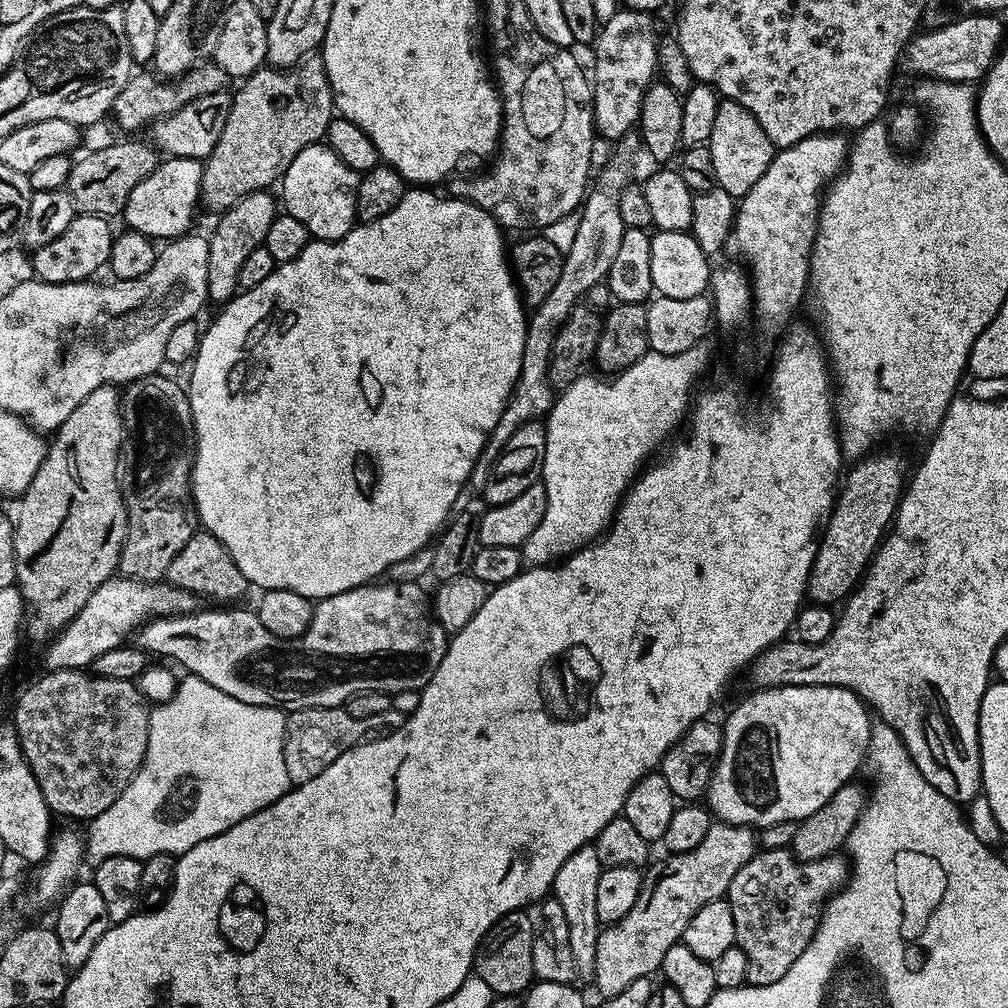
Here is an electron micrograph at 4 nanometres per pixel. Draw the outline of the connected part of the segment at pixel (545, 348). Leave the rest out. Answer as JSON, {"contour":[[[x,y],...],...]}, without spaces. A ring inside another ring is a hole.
{"contour":[[[612,156],[605,162],[604,169],[598,172],[595,173],[594,183],[579,209],[574,246],[570,246],[570,250],[564,253],[562,274],[558,274],[558,282],[554,290],[546,294],[546,302],[535,305],[528,316],[526,350],[522,352],[522,370],[518,370],[518,382],[502,410],[502,418],[498,418],[498,426],[494,426],[494,430],[488,435],[488,441],[484,444],[482,454],[467,484],[458,494],[457,509],[468,510],[472,504],[472,496],[479,497],[483,493],[486,486],[486,474],[490,474],[490,464],[504,453],[510,438],[514,438],[514,433],[518,431],[518,428],[526,426],[526,422],[531,420],[547,417],[557,397],[548,373],[554,350],[554,338],[560,327],[568,321],[568,316],[583,301],[580,299],[595,284],[603,285],[608,279],[610,265],[614,263],[614,257],[619,244],[622,243],[622,234],[625,230],[620,213],[620,196],[633,179],[632,164],[624,156]]]}

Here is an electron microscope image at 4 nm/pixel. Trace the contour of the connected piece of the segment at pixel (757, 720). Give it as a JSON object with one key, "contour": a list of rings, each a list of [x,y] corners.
{"contour":[[[786,686],[756,690],[751,694],[753,696],[746,697],[729,714],[728,721],[723,721],[722,750],[708,783],[707,807],[717,821],[742,824],[753,830],[778,822],[802,821],[814,814],[818,806],[826,806],[834,793],[855,777],[852,775],[859,768],[861,771],[868,755],[873,717],[855,692],[838,686]]]}

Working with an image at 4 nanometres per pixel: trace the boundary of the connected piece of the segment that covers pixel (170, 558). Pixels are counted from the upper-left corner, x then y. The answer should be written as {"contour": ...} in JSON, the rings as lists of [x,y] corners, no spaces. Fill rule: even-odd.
{"contour":[[[153,374],[143,376],[141,380],[133,380],[122,392],[126,433],[122,449],[122,487],[124,504],[128,507],[128,533],[120,551],[118,572],[131,580],[163,581],[170,570],[170,562],[174,562],[174,554],[178,554],[178,550],[182,550],[182,546],[190,542],[194,531],[194,525],[188,521],[192,464],[196,461],[192,411],[187,391],[164,375]]]}

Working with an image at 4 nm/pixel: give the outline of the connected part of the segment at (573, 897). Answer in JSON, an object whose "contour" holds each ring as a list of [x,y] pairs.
{"contour":[[[595,847],[579,848],[562,864],[562,870],[558,870],[558,878],[554,878],[551,890],[558,906],[562,906],[566,913],[566,927],[570,930],[570,950],[574,953],[577,977],[586,982],[591,981],[594,974],[594,958],[598,955],[598,938],[602,927],[596,903],[601,871]]]}

